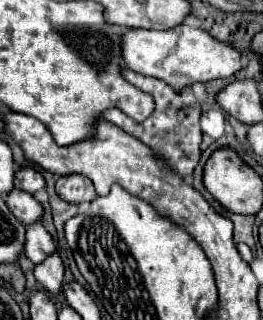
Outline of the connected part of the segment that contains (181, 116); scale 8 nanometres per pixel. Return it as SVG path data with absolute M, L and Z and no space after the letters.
M123 69L123 77L133 83L135 87L147 91L153 95L155 99L155 111L153 115L145 121L145 123L135 123L133 119L129 119L123 111L119 109L107 109L103 113L103 119L105 121L111 121L113 125L121 127L125 133L137 137L139 141L143 141L147 147L151 147L159 157L163 157L169 167L173 171L177 171L179 175L187 175L187 173L193 173L195 165L199 163L199 157L201 157L201 127L199 127L199 117L201 117L201 105L199 101L195 99L193 91L187 89L183 93L175 93L171 91L171 87L159 79L153 79L153 77L145 77L145 75L139 75L135 71L129 71L129 69Z

